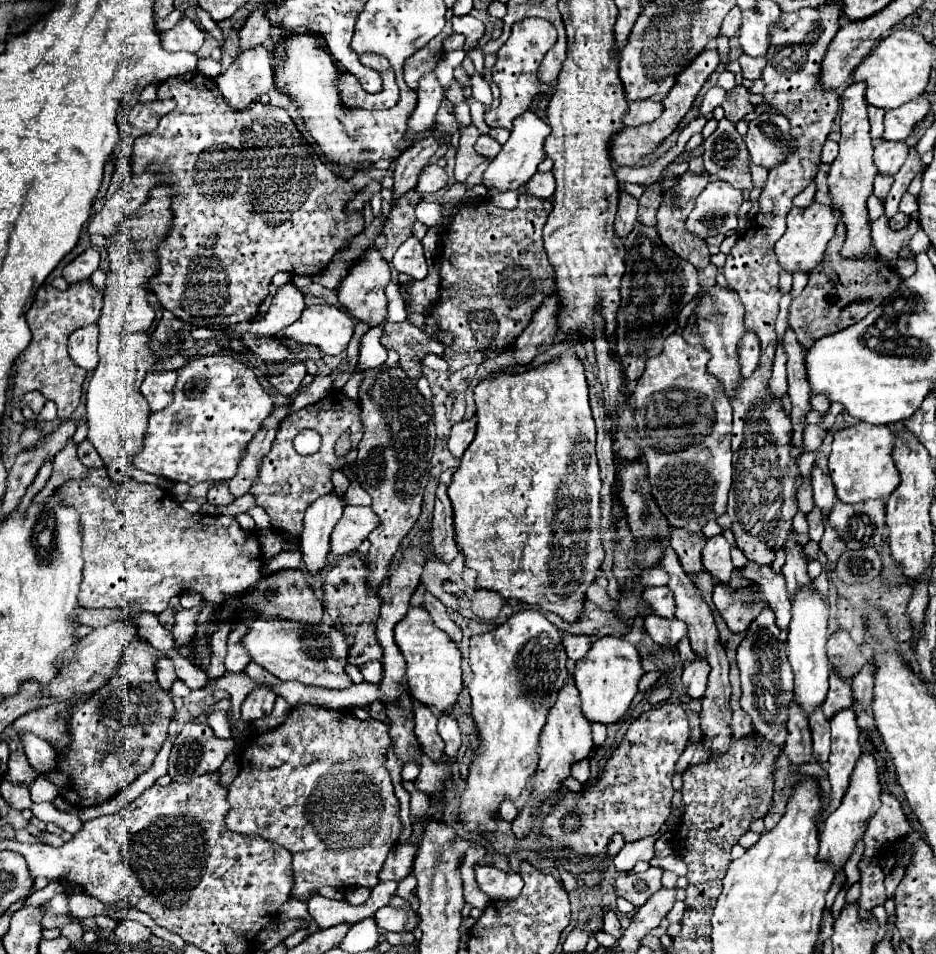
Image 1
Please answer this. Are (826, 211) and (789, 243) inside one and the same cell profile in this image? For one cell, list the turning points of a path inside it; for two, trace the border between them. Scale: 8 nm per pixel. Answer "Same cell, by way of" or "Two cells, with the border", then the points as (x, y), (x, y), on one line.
Same cell, by way of (808, 226)

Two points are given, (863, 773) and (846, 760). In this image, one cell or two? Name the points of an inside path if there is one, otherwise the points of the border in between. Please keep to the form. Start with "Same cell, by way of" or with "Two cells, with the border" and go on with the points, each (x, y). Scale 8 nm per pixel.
Two cells, with the border (824, 819), (836, 810), (839, 803), (841, 803), (847, 787), (850, 785), (850, 778), (856, 767), (856, 762), (858, 762), (863, 754)

